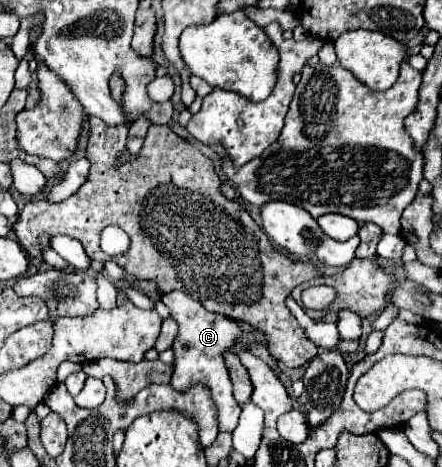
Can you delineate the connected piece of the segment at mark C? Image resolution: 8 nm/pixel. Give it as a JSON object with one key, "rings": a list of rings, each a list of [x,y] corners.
{"rings":[[[180,291],[164,293],[160,297],[160,301],[170,309],[170,317],[178,323],[178,335],[172,345],[174,373],[172,373],[170,385],[174,389],[186,389],[186,385],[192,385],[192,383],[200,383],[200,381],[206,383],[212,389],[212,397],[218,407],[220,431],[234,431],[242,409],[233,397],[232,381],[230,381],[228,369],[224,365],[224,353],[236,351],[238,341],[244,337],[242,327],[234,319],[206,311],[198,301],[190,299],[186,293],[180,293]]]}

